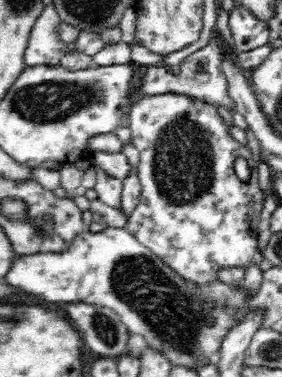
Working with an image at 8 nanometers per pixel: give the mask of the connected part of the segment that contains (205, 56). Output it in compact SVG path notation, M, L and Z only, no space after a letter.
M213 37L208 44L188 55L177 65L153 65L139 79L138 94L163 94L164 91L178 91L179 94L194 95L195 98L207 102L209 105L217 104L227 110L236 110L236 102L230 97L228 82L221 66L221 47L219 39Z

